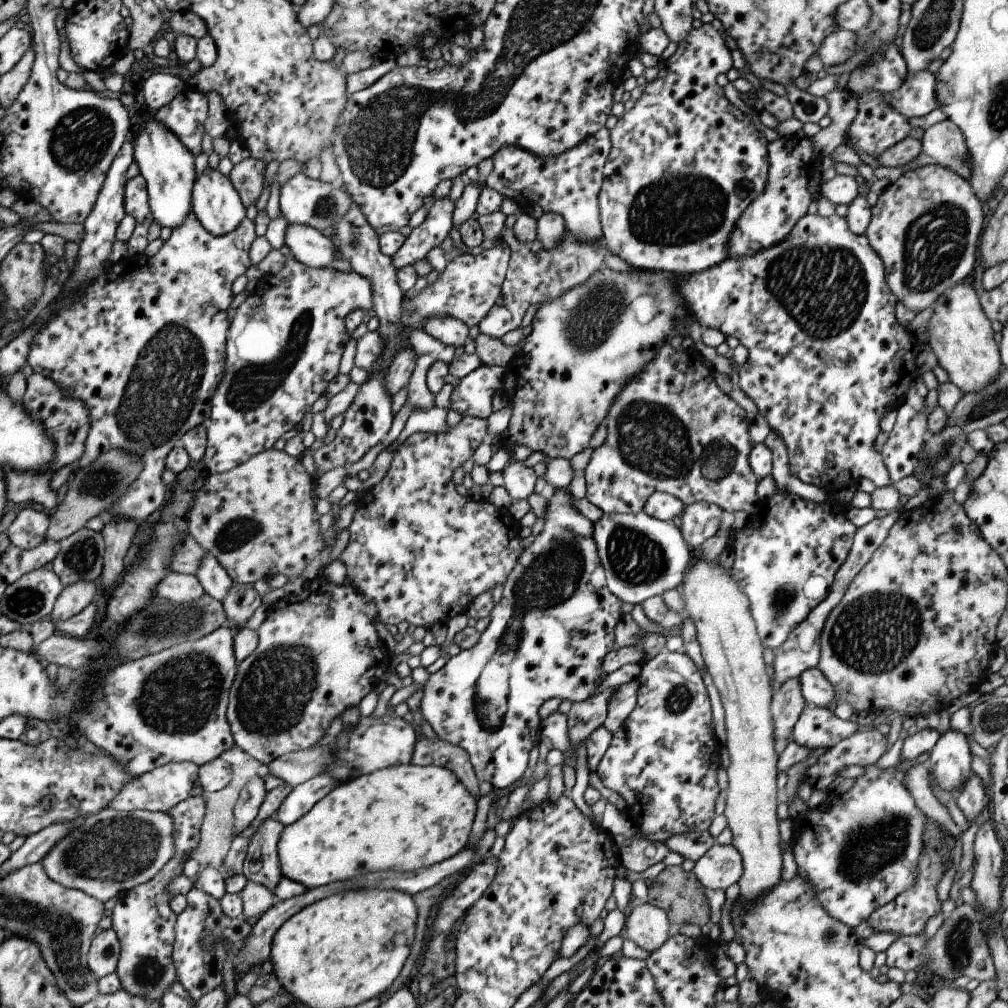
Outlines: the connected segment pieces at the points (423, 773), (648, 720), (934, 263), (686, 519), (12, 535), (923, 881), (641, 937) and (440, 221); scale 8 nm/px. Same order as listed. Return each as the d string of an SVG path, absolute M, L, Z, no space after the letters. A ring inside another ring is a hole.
M410 762L406 765L391 765L367 774L359 774L353 778L347 779L344 783L333 787L323 798L320 798L305 814L295 819L291 824L283 827L276 844L276 853L278 856L280 871L283 877L298 882L308 889L314 889L339 880L349 880L351 876L357 874L357 870L367 870L367 872L381 872L381 870L395 870L395 872L411 872L417 866L428 867L439 861L452 857L459 852L469 836L471 823L475 814L476 800L471 793L467 792L461 781L450 770L433 765L417 766Z
M661 650L640 665L640 673L635 679L639 685L635 708L612 733L595 772L603 786L617 792L625 804L633 806L649 800L651 816L635 816L637 831L644 839L664 843L675 835L707 831L715 816L713 805L719 791L715 773L720 766L717 740L711 732L710 702L702 676L685 652Z
M935 165L909 169L895 182L888 183L870 211L870 221L863 236L883 263L884 281L889 292L907 310L925 310L941 293L961 283L971 272L983 226L981 203L970 184L954 172Z
M697 501L689 503L680 516L682 539L694 552L711 538L719 527L721 509L713 503Z
M24 508L20 510L7 528L11 545L21 550L29 550L45 541L49 516L40 510Z
M934 849L923 851L918 862L915 882L906 891L898 894L891 902L876 908L869 914L867 920L870 922L874 933L887 931L897 933L898 936L911 935L913 938L923 938L925 920L939 911L941 903L935 894L935 886L948 868L946 863L939 860Z
M635 902L635 906L629 911L629 914L627 914L627 918L625 918L622 936L634 942L644 951L651 952L659 948L673 930L674 928L667 920L663 909L660 909L658 906L653 906L651 902Z
M448 196L435 199L423 222L411 229L399 250L392 254L392 267L399 270L407 265L412 266L424 258L431 248L439 246L452 227L453 211L454 202Z

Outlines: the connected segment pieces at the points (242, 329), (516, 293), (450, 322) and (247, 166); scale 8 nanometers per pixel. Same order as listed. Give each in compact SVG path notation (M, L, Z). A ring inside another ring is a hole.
M289 254L285 259L284 269L276 275L264 276L241 304L230 312L230 323L226 332L225 341L225 366L221 380L211 397L210 417L206 424L206 449L202 456L201 464L206 474L224 473L234 469L239 463L245 462L254 454L270 449L281 434L287 430L295 429L305 412L309 412L311 404L323 395L329 381L338 374L337 367L345 342L349 338L343 319L351 310L361 309L367 311L372 308L372 288L368 278L359 276L356 272L343 272L330 267L313 268L301 264Z
M511 227L501 230L499 242L507 245L510 250L505 278L495 304L476 324L479 333L485 333L496 339L500 339L506 332L518 326L529 304L534 302L539 304L547 299L555 298L571 287L586 281L591 274L603 266L602 261L606 252L603 245L578 241L567 231L563 231L560 241L552 249L542 247L537 238L531 242L519 242Z
M435 315L422 322L422 329L435 340L457 348L468 336L468 326L449 315Z
M248 156L234 164L228 172L228 179L237 191L240 203L247 207L255 203L261 187L265 165L261 160Z

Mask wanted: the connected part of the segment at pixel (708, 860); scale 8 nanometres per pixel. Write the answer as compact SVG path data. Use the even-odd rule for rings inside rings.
M714 842L709 850L694 862L692 873L704 888L725 890L739 880L742 860L733 845Z

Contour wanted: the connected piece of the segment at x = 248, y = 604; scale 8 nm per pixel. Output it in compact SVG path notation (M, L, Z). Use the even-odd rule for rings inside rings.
M233 583L221 604L227 622L226 626L235 633L236 629L244 626L261 601L253 585Z

